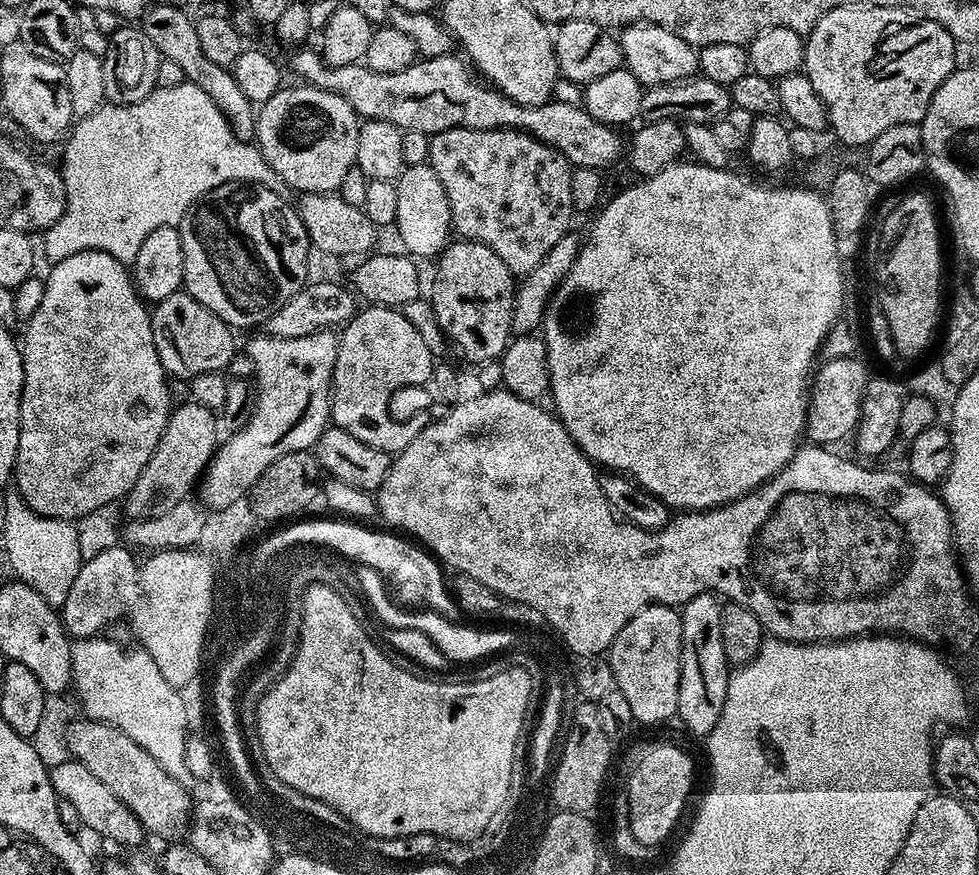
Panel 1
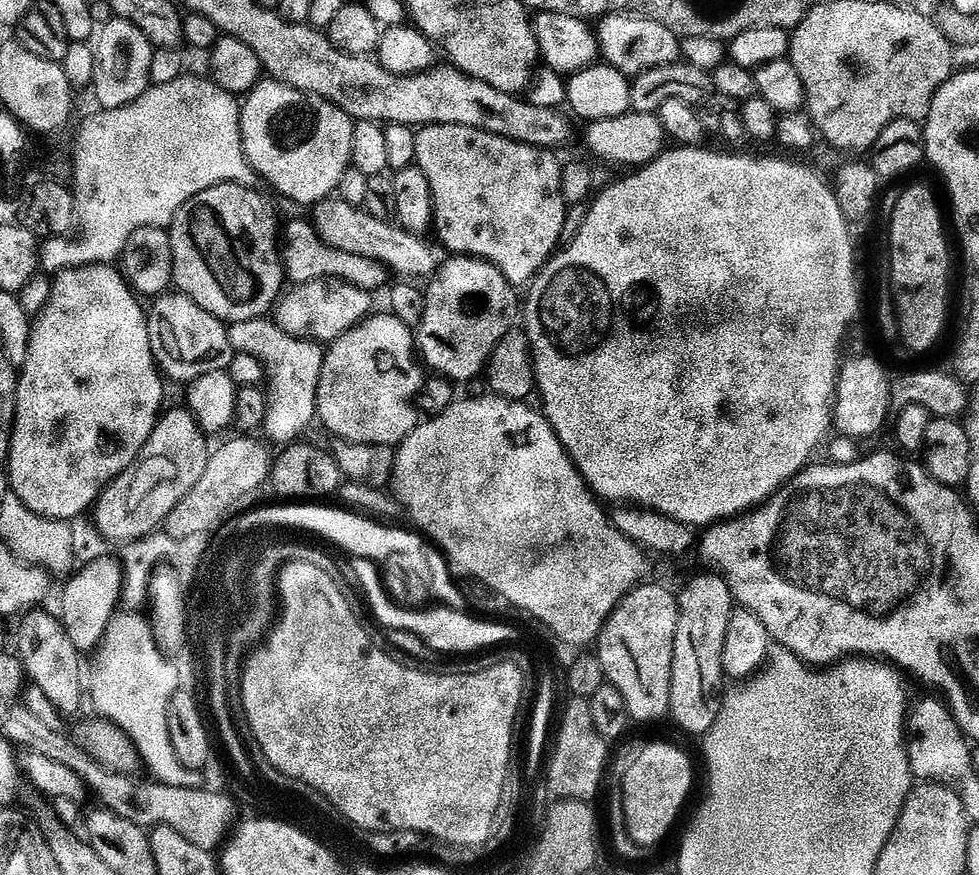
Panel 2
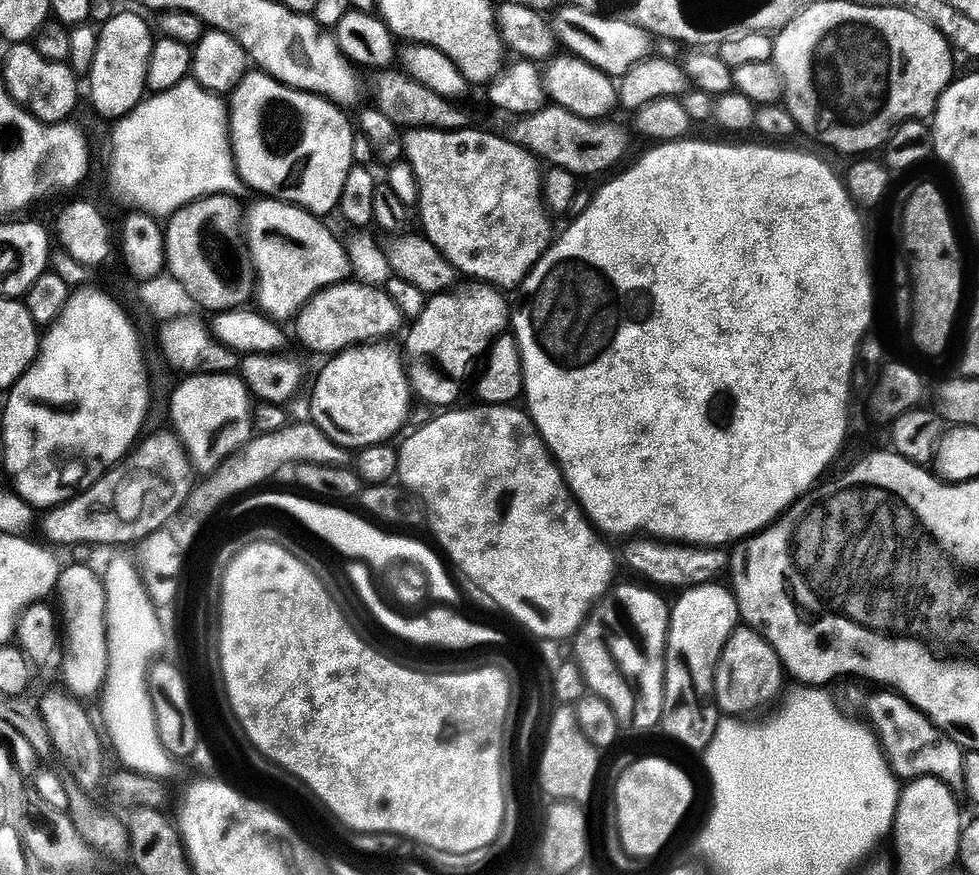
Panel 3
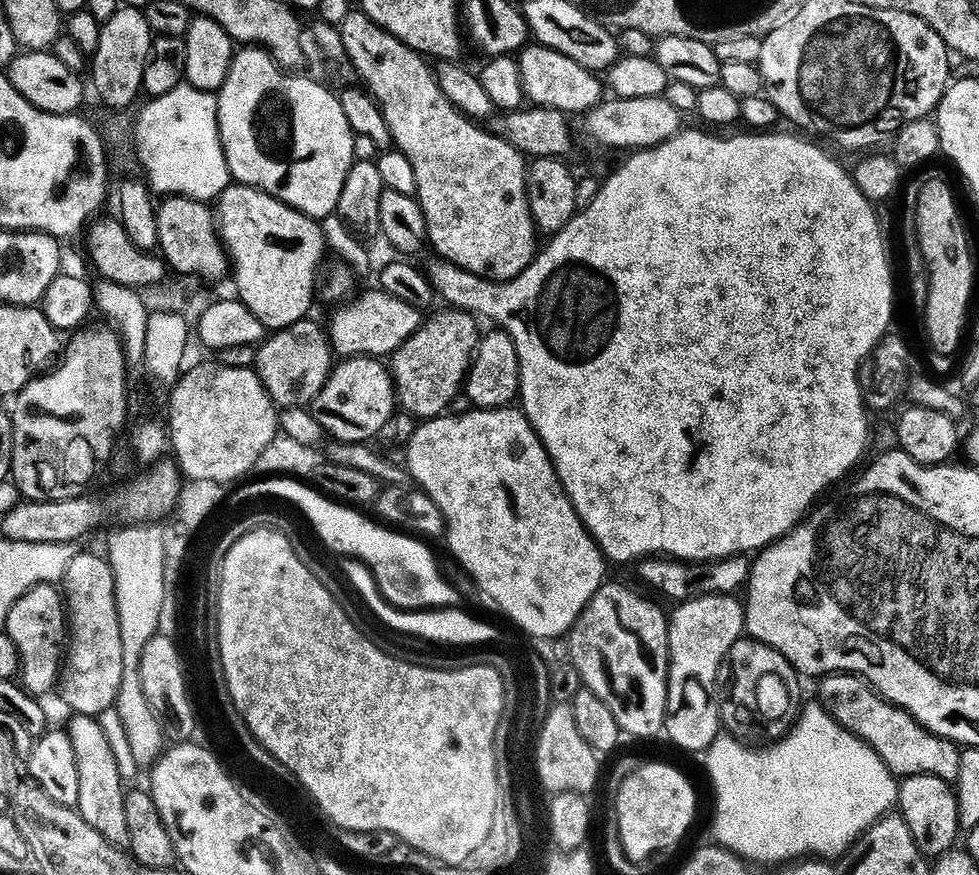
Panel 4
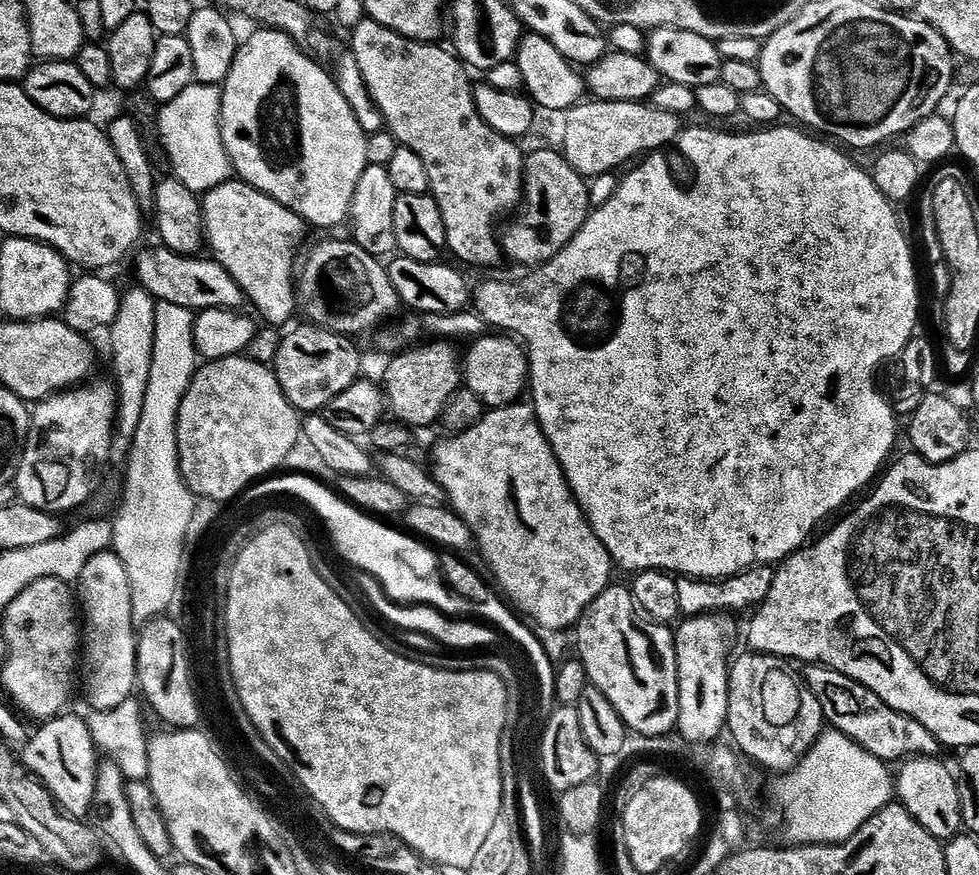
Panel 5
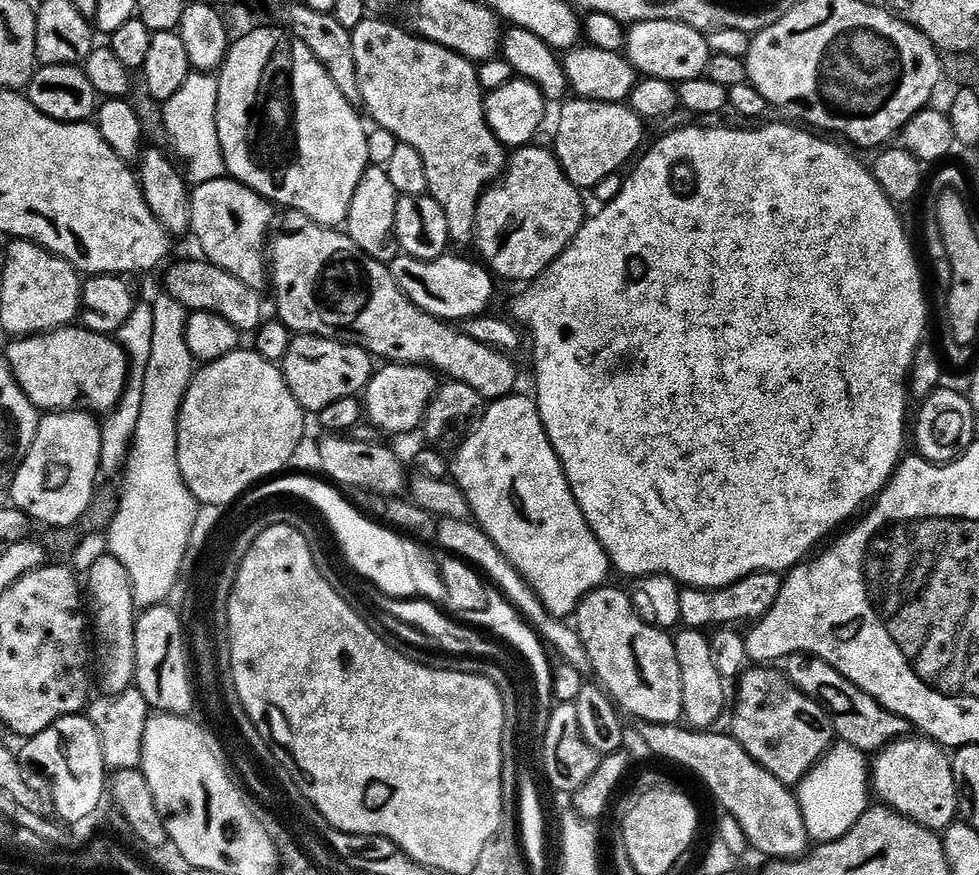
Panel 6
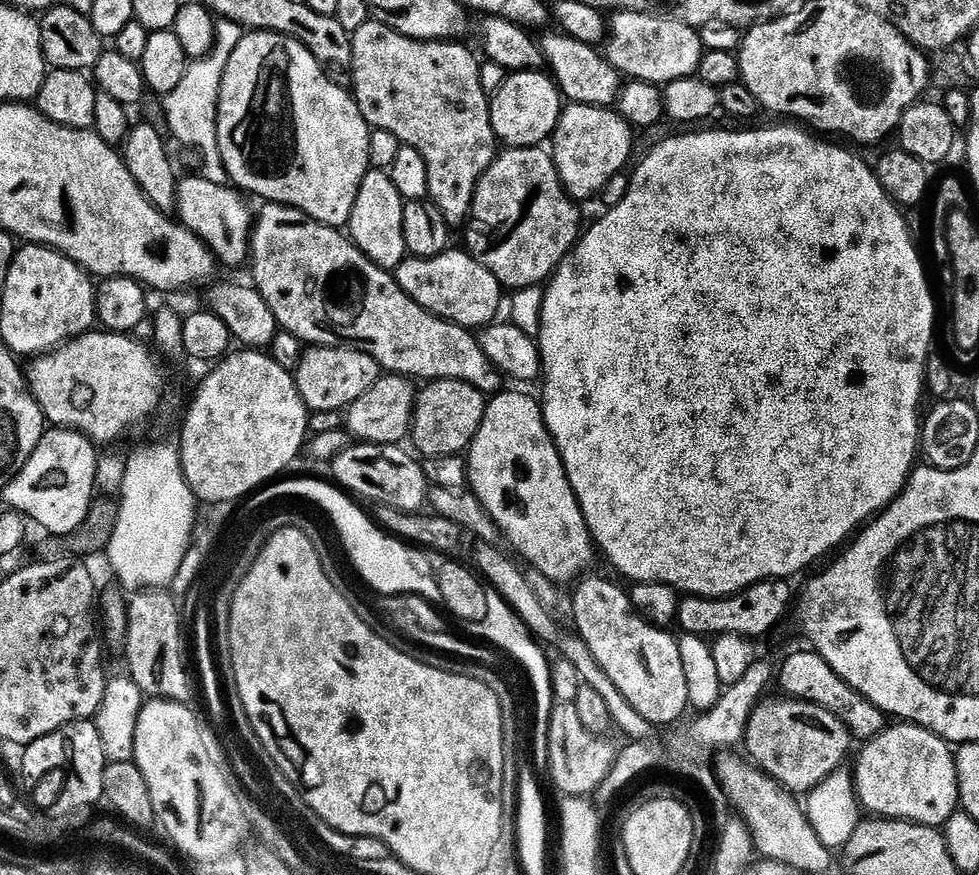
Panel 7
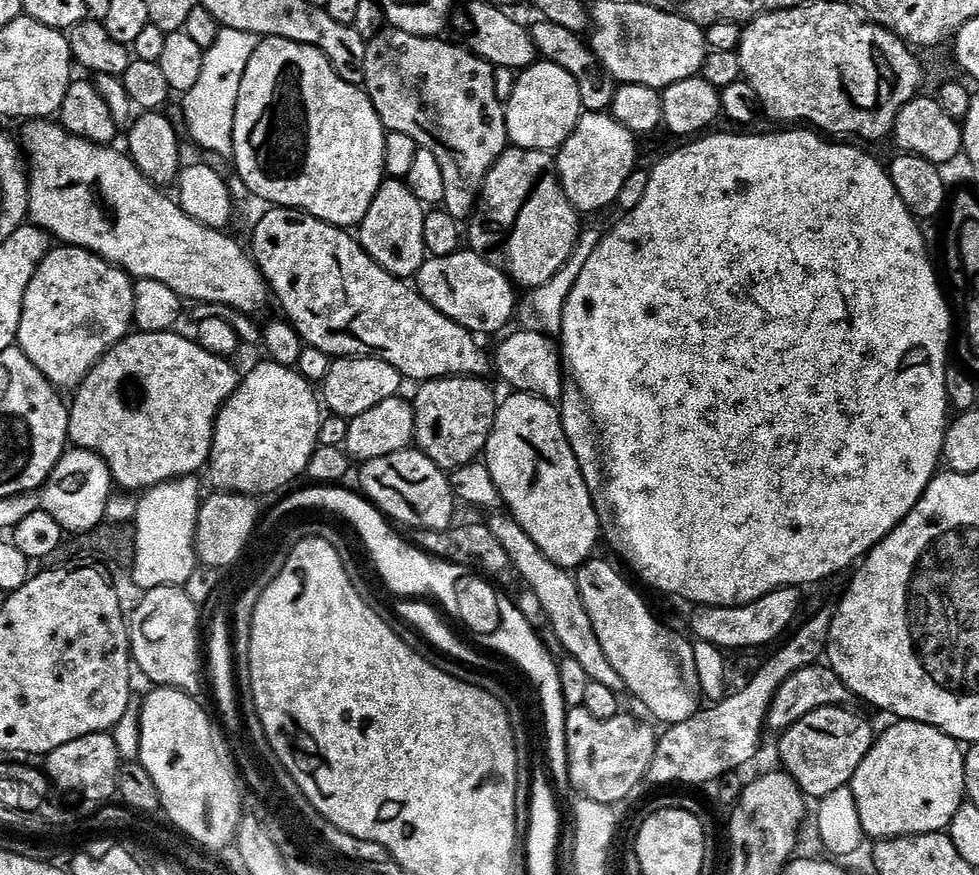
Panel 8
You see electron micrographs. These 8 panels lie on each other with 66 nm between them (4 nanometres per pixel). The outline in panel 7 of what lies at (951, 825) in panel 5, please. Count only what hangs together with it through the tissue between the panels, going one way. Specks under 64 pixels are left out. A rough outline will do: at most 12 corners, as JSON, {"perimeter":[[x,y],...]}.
{"perimeter":[[928,728],[867,741],[856,799],[939,829],[958,811],[956,758]]}

